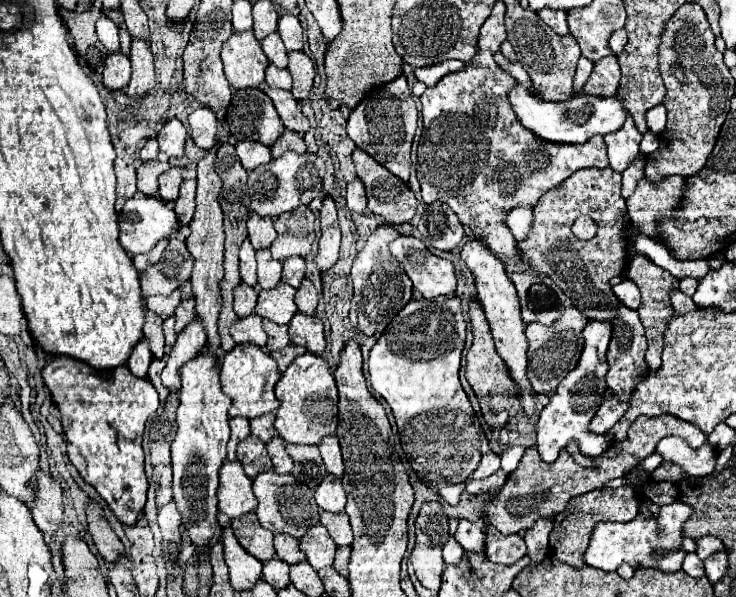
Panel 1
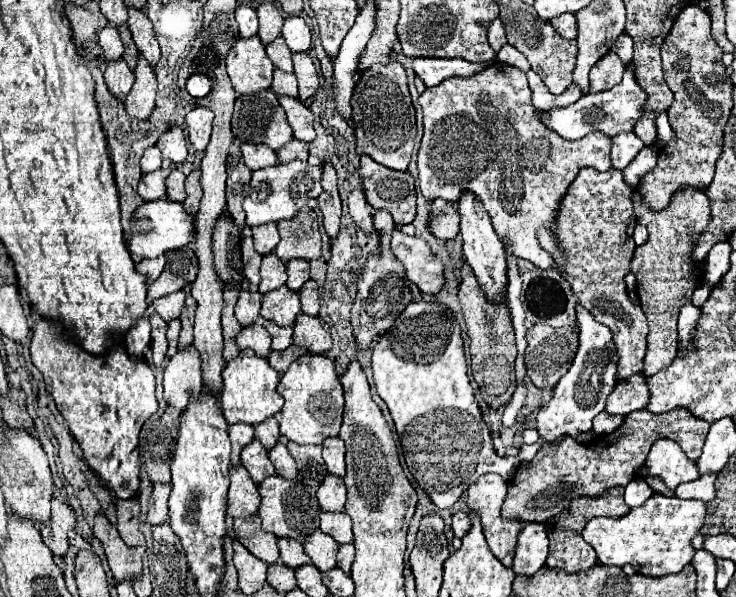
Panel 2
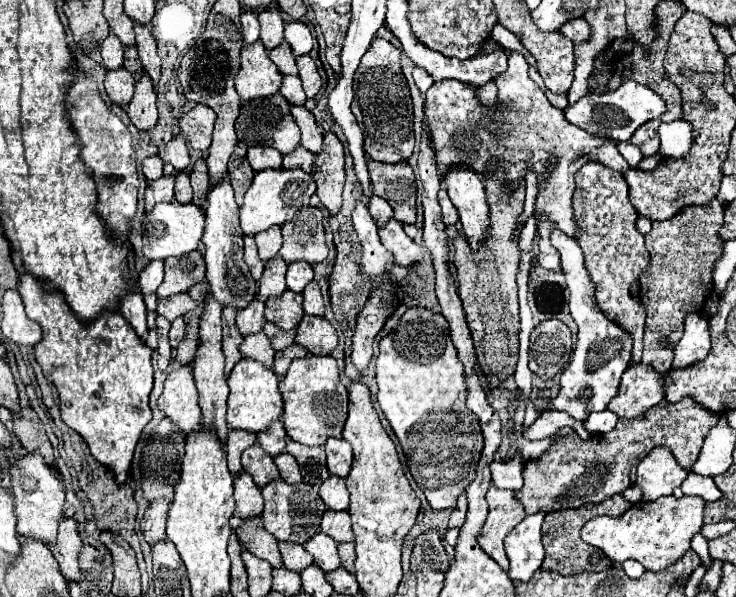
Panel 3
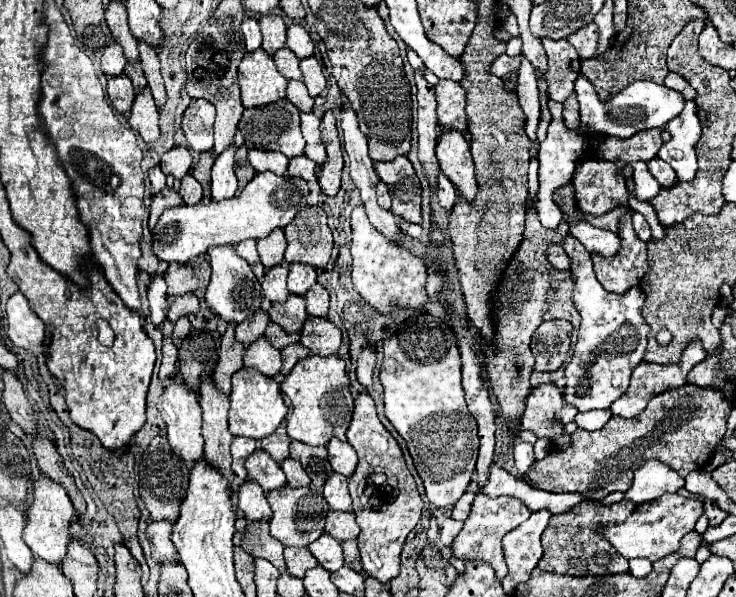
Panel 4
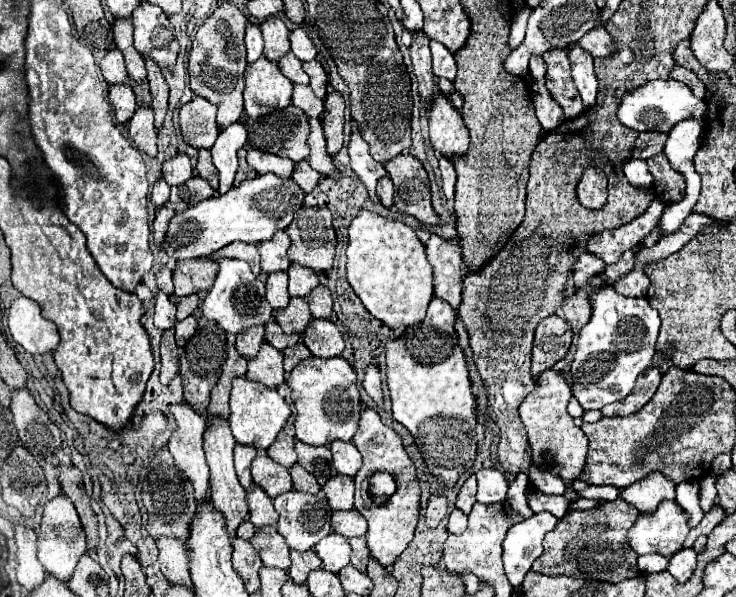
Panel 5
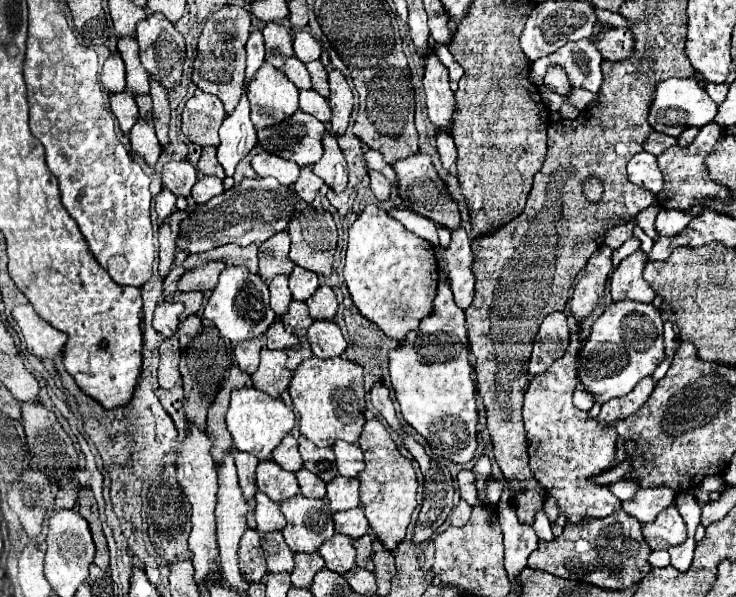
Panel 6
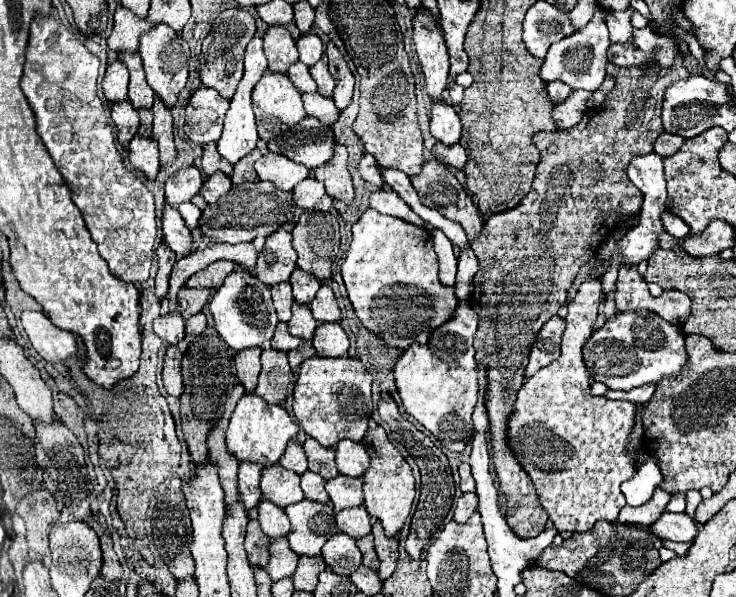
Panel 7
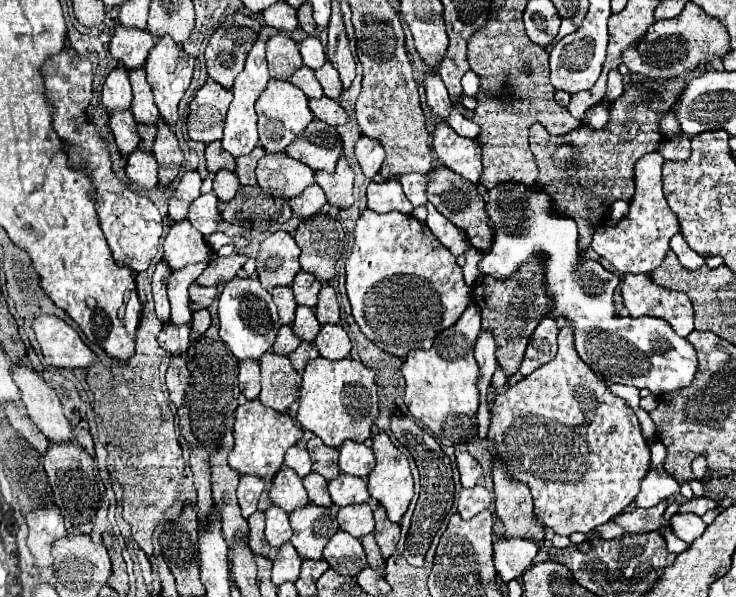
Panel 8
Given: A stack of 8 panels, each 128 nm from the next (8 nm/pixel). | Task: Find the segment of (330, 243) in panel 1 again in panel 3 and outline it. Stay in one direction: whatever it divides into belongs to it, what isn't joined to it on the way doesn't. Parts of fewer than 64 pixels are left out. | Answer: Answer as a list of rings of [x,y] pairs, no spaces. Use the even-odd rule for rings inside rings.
[[[324,134],[322,152],[316,158],[316,196],[320,202],[336,214],[342,206],[342,188],[344,188],[344,150],[342,142],[332,134]]]

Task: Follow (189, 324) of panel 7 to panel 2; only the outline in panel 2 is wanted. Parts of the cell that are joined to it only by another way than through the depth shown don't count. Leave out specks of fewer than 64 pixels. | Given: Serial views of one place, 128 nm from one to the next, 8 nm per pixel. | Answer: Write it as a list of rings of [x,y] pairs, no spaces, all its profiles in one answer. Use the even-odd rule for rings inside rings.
[[[180,320],[168,322],[168,356],[174,356],[178,352],[178,334],[180,334]]]

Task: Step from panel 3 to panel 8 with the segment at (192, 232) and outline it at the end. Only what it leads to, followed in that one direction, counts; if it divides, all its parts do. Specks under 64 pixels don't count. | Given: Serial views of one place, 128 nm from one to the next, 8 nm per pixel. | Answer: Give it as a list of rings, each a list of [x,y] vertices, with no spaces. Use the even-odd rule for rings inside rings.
[[[240,186],[230,202],[220,202],[220,214],[226,222],[238,222],[248,228],[260,228],[270,222],[286,222],[292,210],[286,200],[268,196],[260,186]]]

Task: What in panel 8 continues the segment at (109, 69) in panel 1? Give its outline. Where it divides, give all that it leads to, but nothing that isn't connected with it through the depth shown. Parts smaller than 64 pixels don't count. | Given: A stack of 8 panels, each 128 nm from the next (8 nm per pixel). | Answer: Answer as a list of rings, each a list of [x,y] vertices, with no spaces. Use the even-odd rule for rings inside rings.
[[[130,110],[126,112],[112,112],[110,114],[110,130],[114,134],[116,146],[122,156],[130,156],[138,148],[138,132],[136,132],[136,120]]]

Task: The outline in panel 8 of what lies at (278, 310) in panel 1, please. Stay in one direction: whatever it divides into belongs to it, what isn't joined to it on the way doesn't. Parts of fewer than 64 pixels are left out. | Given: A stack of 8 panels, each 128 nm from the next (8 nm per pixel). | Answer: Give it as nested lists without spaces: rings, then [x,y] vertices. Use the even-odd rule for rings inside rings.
[[[298,306],[298,308],[296,308],[296,320],[294,320],[292,330],[294,330],[294,334],[296,334],[300,340],[314,342],[314,338],[316,338],[318,332],[320,332],[320,324],[318,324],[318,320],[316,320],[314,310],[310,310],[310,308],[306,308],[306,306]]]

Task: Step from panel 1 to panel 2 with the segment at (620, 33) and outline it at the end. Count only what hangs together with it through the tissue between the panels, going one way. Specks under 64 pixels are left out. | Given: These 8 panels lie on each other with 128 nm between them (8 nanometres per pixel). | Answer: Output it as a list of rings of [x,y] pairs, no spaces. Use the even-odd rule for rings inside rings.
[[[622,34],[616,38],[614,46],[612,46],[612,52],[616,52],[620,56],[620,60],[628,66],[632,62],[632,56],[634,56],[634,42],[628,34]]]

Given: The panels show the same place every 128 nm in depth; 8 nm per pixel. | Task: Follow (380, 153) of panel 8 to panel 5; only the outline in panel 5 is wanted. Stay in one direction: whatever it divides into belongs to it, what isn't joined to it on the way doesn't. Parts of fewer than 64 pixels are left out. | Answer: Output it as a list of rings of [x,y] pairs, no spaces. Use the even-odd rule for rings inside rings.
[[[388,176],[380,178],[378,180],[378,188],[376,188],[376,194],[382,202],[382,206],[392,206],[392,196],[394,196],[394,186],[392,186],[392,180]]]

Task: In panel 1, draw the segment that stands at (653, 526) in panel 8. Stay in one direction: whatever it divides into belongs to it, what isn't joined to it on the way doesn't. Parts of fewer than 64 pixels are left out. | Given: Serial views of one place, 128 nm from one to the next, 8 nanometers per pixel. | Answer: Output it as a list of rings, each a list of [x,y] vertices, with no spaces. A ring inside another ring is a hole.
[[[676,436],[662,438],[656,446],[656,454],[662,456],[662,464],[672,462],[680,466],[680,470],[690,478],[710,476],[716,464],[716,452],[708,446],[708,442],[702,448],[694,450],[682,438]]]

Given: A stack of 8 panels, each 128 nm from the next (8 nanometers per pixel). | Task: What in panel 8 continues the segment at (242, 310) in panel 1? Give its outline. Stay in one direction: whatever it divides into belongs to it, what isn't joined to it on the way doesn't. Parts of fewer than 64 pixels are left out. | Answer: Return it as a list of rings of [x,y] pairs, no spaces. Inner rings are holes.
[[[254,360],[240,362],[240,390],[248,400],[256,400],[260,394],[260,364]]]

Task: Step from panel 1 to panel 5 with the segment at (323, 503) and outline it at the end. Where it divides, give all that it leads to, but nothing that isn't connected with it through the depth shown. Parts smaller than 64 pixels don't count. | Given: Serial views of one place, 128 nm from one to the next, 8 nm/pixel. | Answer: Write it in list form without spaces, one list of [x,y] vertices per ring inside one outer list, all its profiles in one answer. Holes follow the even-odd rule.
[[[348,476],[330,478],[322,490],[328,496],[328,504],[332,510],[352,510],[354,508],[354,480]]]

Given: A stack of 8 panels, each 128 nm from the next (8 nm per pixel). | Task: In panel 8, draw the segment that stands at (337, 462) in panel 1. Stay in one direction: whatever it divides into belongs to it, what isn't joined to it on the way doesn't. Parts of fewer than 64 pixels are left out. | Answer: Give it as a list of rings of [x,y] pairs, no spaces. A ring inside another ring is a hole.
[[[346,440],[338,450],[340,450],[338,464],[340,464],[340,470],[344,474],[360,476],[360,478],[366,480],[368,474],[372,472],[372,468],[376,466],[374,452],[366,444],[358,444],[358,442]]]

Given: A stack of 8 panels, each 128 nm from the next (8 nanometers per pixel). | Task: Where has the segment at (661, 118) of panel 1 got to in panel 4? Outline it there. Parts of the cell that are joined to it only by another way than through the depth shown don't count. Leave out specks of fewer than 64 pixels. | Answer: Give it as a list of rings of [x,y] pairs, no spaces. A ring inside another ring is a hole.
[[[688,100],[680,116],[670,120],[662,130],[664,144],[658,152],[658,158],[662,158],[674,168],[680,182],[692,182],[698,172],[694,148],[702,128],[696,110],[698,110],[696,104]]]

